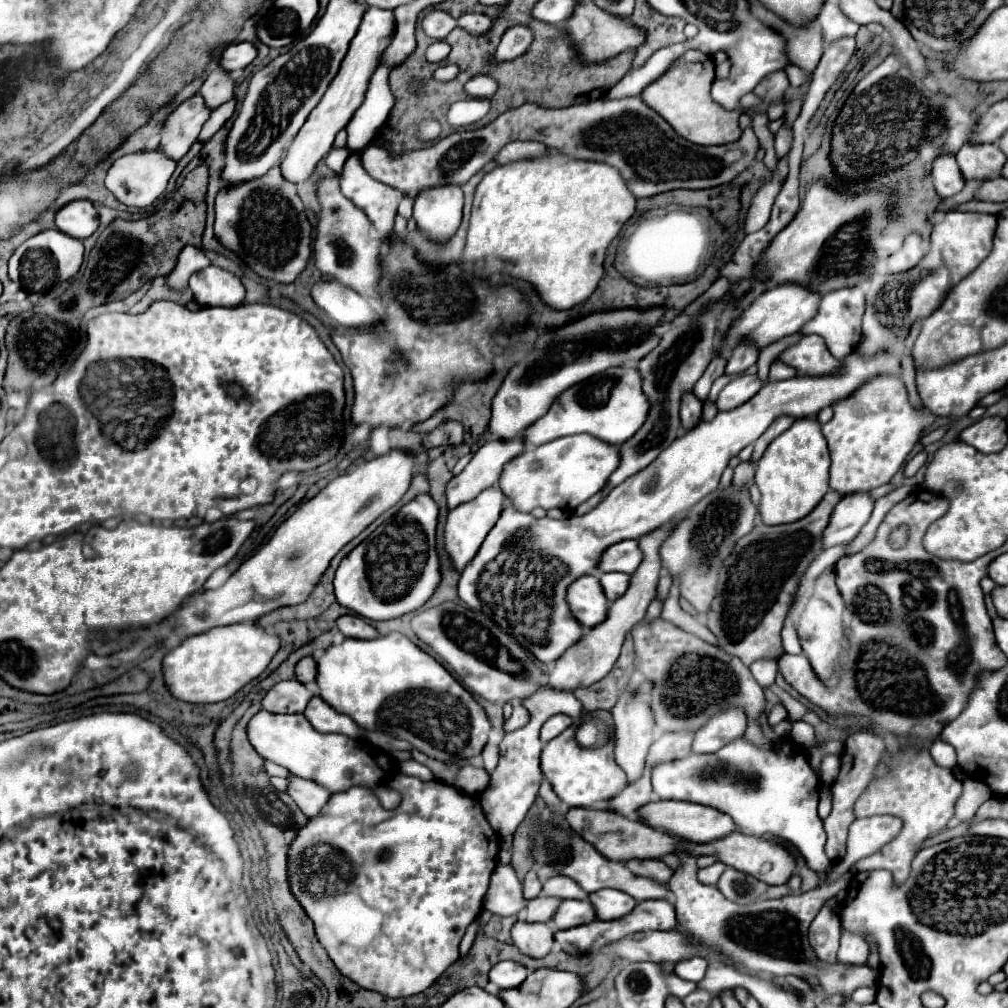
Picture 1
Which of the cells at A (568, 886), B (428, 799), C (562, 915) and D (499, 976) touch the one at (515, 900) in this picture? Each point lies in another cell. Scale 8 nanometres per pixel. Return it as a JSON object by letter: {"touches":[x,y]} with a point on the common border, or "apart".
{"A":"apart","B":{"touches":[487,887]},"C":"apart","D":"apart"}

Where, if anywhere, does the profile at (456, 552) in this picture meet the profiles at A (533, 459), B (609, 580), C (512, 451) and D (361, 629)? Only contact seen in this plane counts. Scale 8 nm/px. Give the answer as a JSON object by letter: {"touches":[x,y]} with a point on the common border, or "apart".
{"A":{"touches":[503,493]},"B":"apart","C":{"touches":[472,498]},"D":"apart"}

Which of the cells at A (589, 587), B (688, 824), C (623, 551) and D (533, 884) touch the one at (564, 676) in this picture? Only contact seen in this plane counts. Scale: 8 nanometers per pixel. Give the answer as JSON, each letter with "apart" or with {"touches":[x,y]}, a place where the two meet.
{"A":{"touches":[601,620]},"B":"apart","C":{"touches":[642,556]},"D":"apart"}

